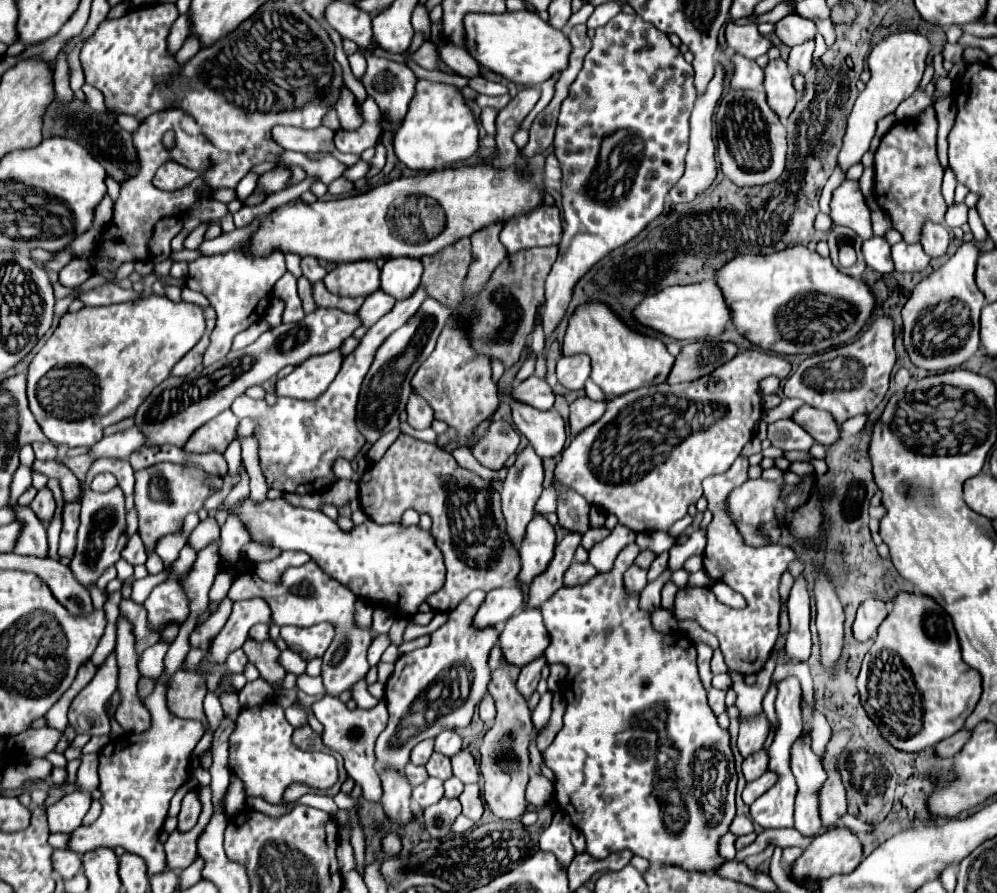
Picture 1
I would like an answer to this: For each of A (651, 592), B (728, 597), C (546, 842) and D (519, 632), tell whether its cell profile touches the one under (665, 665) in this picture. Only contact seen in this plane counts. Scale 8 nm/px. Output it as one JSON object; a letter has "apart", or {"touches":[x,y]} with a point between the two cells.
{"A":{"touches":[639,606]},"B":"apart","C":{"touches":[568,816]},"D":{"touches":[546,630]}}

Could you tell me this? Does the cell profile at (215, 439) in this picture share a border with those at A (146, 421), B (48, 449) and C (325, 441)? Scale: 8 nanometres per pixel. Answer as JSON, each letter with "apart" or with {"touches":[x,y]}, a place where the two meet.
{"A":{"touches":[204,424]},"B":"apart","C":{"touches":[234,414]}}

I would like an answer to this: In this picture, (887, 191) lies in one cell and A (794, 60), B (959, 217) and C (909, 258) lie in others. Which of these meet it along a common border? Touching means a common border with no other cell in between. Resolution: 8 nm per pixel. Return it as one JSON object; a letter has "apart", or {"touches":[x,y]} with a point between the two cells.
{"A":"apart","B":{"touches":[945,216]},"C":{"touches":[908,243]}}

